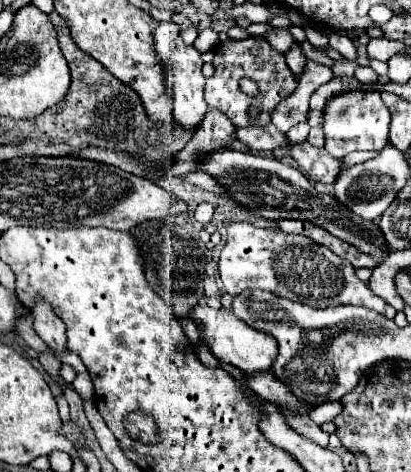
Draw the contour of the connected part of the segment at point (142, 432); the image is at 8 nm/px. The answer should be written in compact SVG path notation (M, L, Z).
M138 411L128 413L122 423L124 423L124 429L140 443L152 445L152 443L162 441L162 431L158 429L156 421L146 413L138 413Z

